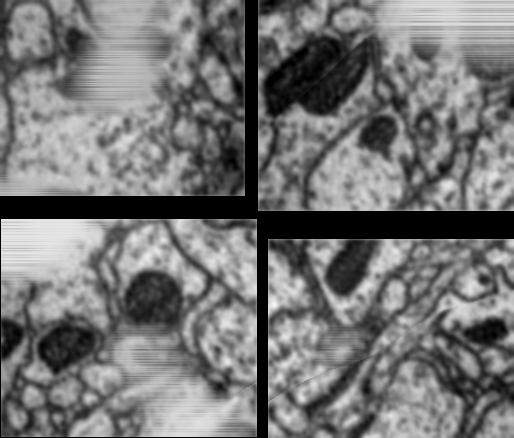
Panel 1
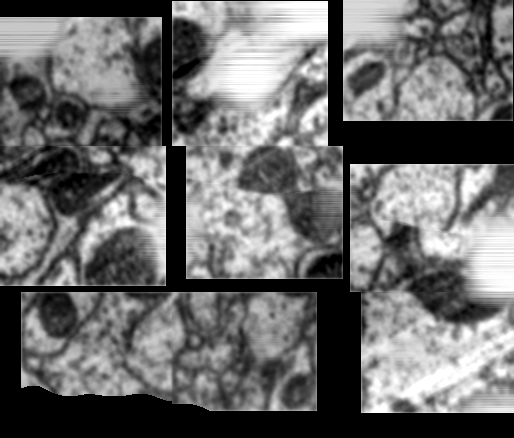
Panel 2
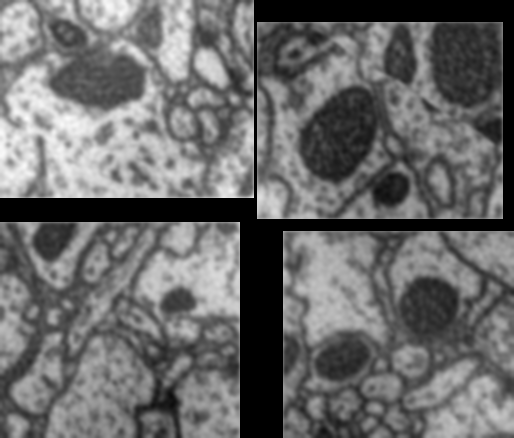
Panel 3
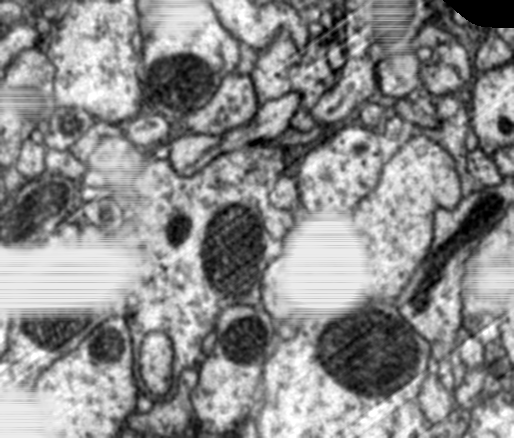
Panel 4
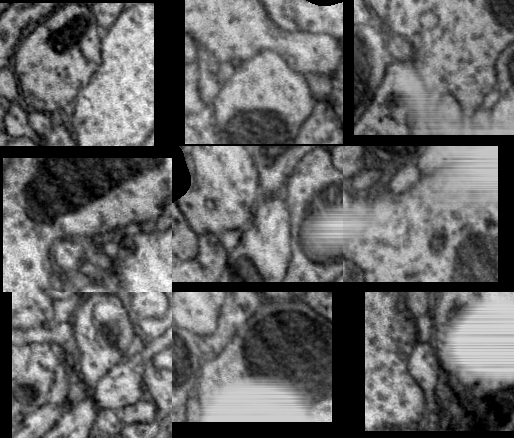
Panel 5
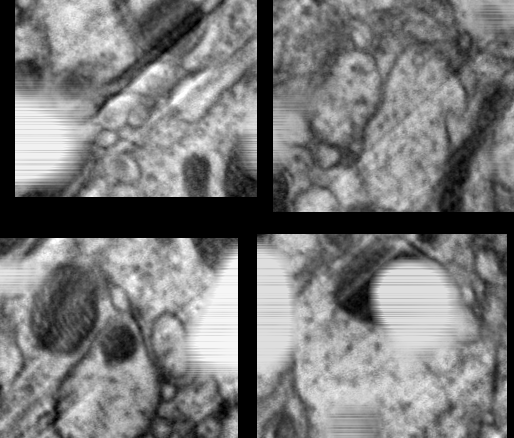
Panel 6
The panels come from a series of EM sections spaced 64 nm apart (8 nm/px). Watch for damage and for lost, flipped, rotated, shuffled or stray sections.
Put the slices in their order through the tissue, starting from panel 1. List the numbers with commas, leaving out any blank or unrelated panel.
1, 3, 6, 4, 2, 5

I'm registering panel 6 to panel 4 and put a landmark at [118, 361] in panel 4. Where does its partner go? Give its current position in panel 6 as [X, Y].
[131, 353]

